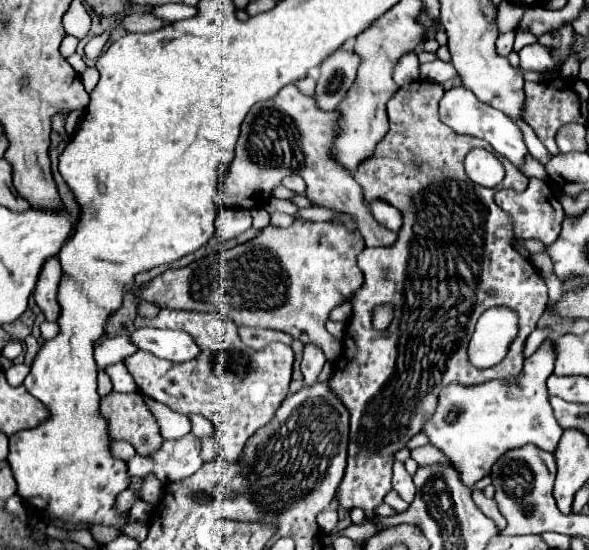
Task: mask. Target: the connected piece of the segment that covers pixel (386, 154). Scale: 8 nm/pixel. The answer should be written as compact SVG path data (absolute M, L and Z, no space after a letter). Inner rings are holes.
M414 81L410 83L408 87L402 87L398 89L390 101L388 101L388 117L390 117L390 131L388 135L378 143L374 155L370 159L366 159L358 171L354 173L354 179L364 187L364 197L366 201L372 201L376 197L392 203L404 217L404 223L398 231L398 239L394 245L390 247L384 247L384 249L364 249L360 255L358 255L358 267L360 271L364 273L364 285L356 291L356 295L352 295L350 303L352 303L352 317L350 321L346 321L346 331L344 331L344 339L342 339L342 345L344 345L344 353L342 357L338 359L338 365L336 365L336 371L332 375L332 379L328 381L328 389L332 389L332 393L344 403L344 407L348 407L348 413L350 413L350 445L348 445L348 467L346 467L346 475L340 483L340 489L338 489L338 503L344 507L344 509L352 509L352 507L362 507L366 511L368 517L372 517L374 513L374 507L382 503L384 495L392 489L390 481L392 481L392 463L394 463L394 453L400 451L402 447L406 447L408 439L414 437L416 433L422 431L422 425L424 421L434 413L436 409L436 403L438 403L438 393L440 389L444 387L444 381L458 381L458 383L464 383L464 385L480 385L480 383L486 383L486 381L492 381L492 379L508 379L508 377L514 377L522 371L522 363L524 363L524 345L526 345L526 339L528 335L536 329L536 323L540 319L540 315L544 313L546 309L546 303L548 303L548 293L546 293L546 283L544 279L536 273L534 265L524 259L514 247L512 247L512 223L510 223L510 217L504 215L504 211L494 203L494 193L496 193L496 187L494 189L486 189L486 187L480 187L476 183L472 183L466 173L464 173L464 155L472 149L472 141L478 141L476 137L466 137L466 135L456 135L454 131L450 131L450 127L446 127L439 118L439 102L441 96L444 95L444 89L442 85L438 83L428 83L428 81ZM490 291L494 291L496 295L492 297ZM386 301L392 301L394 303L394 319L390 323L390 327L386 331L376 331L372 329L370 325L370 311L380 305L380 303L386 303ZM500 301L510 301L510 307L518 313L518 319L520 319L520 333L516 337L516 341L512 343L508 355L504 357L502 363L490 367L490 369L478 369L478 367L472 367L472 363L468 361L466 357L466 345L468 345L468 337L470 333L474 333L474 325L478 321L478 317L488 309L488 307L496 307L496 305L506 305L506 303L500 303Z

